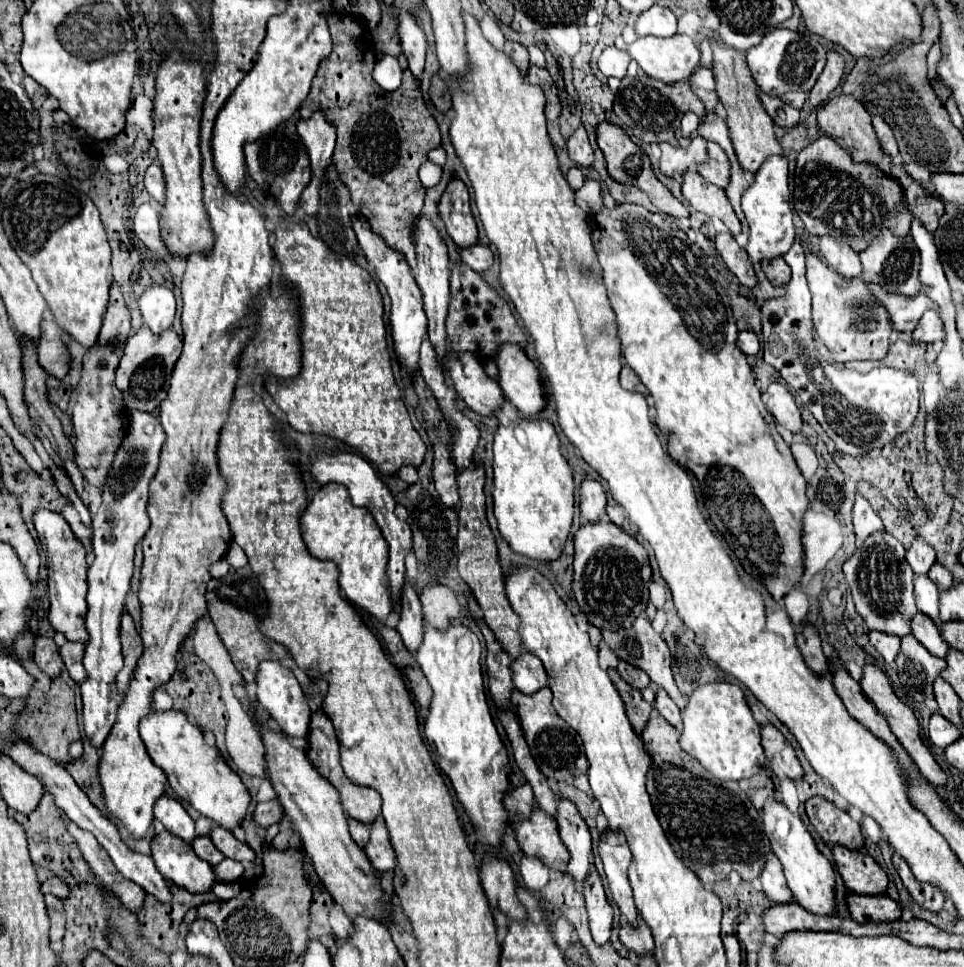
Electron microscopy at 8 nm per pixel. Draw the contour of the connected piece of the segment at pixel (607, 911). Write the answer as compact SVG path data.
M591 863L591 871L587 875L587 883L583 885L583 897L585 897L585 907L589 913L589 929L593 935L593 941L597 945L609 943L611 937L611 921L613 921L613 909L607 903L601 877Z

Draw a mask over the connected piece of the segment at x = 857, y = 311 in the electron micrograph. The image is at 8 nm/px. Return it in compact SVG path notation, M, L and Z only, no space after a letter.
M803 245L807 263L807 283L813 295L813 323L817 335L825 343L833 361L853 359L883 359L889 351L893 327L887 319L887 309L871 299L871 291L863 279L843 279L835 269L827 267L809 247Z

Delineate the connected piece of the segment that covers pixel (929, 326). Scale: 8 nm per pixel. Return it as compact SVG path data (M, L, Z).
M925 311L923 313L917 329L913 331L913 339L923 341L923 343L943 341L943 321L941 321L937 311Z

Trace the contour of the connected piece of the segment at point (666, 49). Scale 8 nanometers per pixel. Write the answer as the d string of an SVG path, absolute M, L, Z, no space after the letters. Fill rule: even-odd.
M673 35L669 39L639 37L625 49L641 69L663 83L679 83L691 79L699 67L699 47L687 35Z

